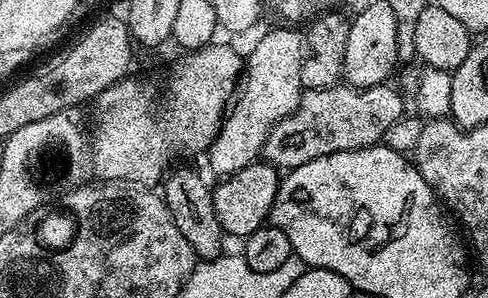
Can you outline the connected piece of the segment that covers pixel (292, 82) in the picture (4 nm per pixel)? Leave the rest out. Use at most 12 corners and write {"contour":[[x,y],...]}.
{"contour":[[273,29],[243,65],[207,150],[217,175],[252,165],[301,104],[303,37]]}

